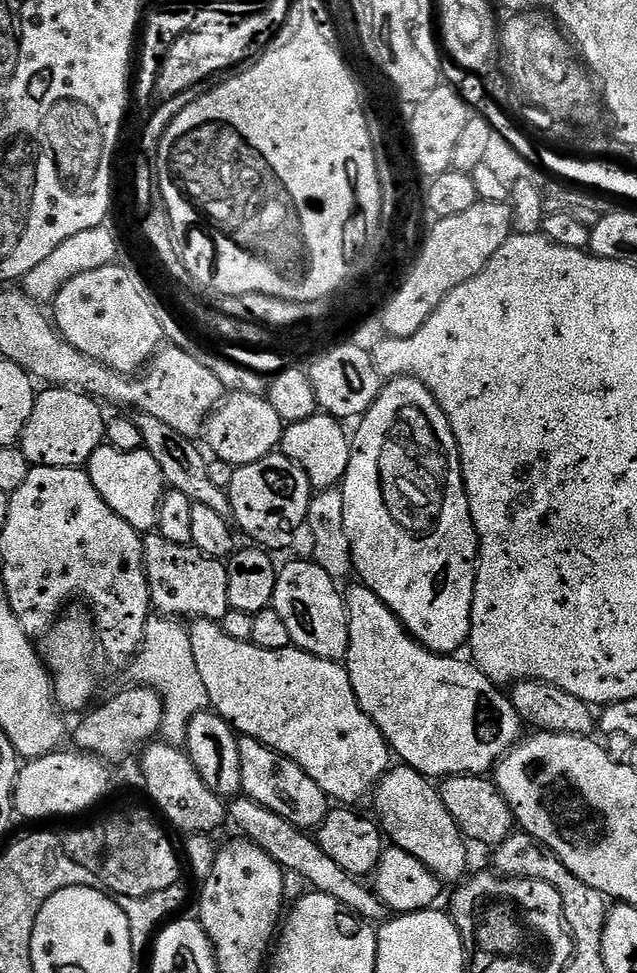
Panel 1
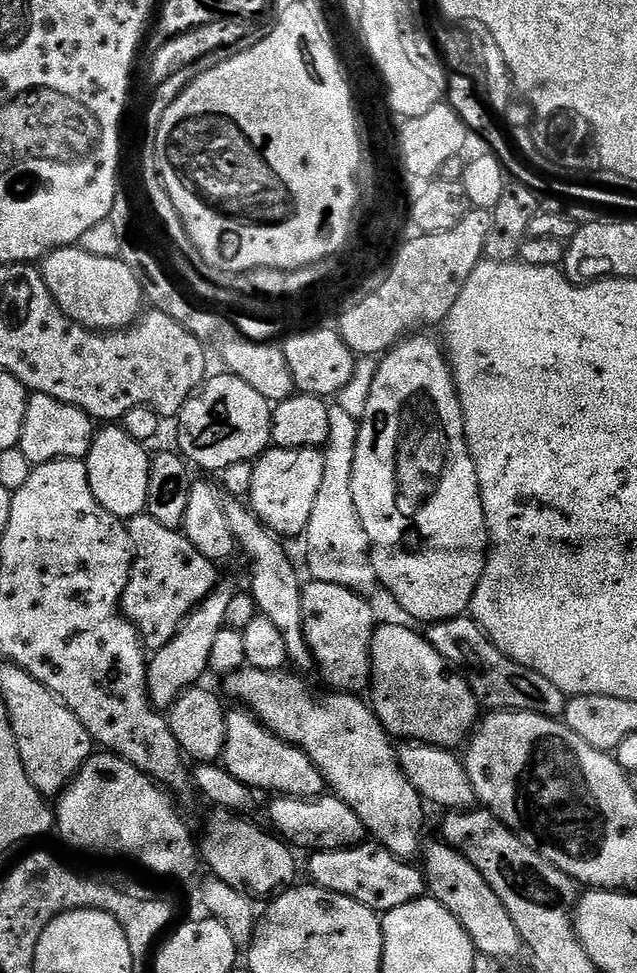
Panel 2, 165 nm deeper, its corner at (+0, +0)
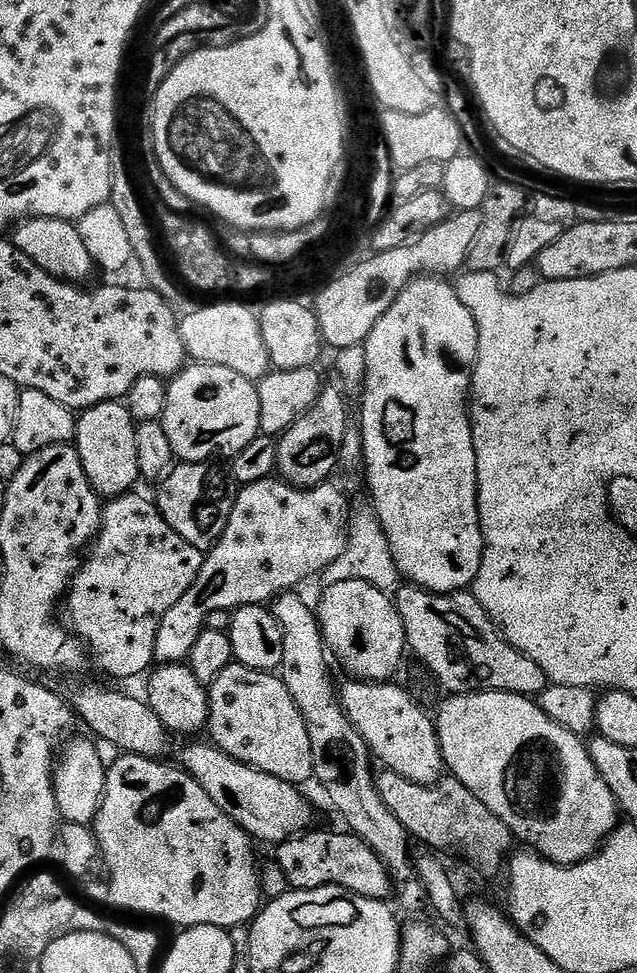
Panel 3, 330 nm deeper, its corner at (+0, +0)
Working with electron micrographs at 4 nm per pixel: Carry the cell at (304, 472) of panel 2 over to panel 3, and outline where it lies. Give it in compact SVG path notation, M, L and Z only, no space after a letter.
M325 383L320 390L320 397L314 402L314 406L294 426L290 426L279 437L276 449L276 472L279 479L285 480L296 488L316 488L325 483L328 476L336 468L336 462L341 459L343 439L350 429L348 423L349 397L339 383Z

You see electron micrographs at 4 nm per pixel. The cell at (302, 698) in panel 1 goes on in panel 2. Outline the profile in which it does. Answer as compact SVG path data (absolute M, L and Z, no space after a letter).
M245 667L243 670L232 670L223 677L224 688L236 700L241 700L243 707L251 712L265 728L268 728L278 738L287 744L301 748L314 762L314 766L322 774L325 785L330 789L331 795L336 796L358 818L362 818L365 833L375 843L381 844L400 859L412 860L421 851L420 835L424 832L425 801L414 790L414 786L400 771L400 762L397 749L394 747L393 737L389 736L380 719L367 703L360 701L356 694L328 694L325 700L319 700L308 689L303 675L292 670L277 670L264 672L261 668Z

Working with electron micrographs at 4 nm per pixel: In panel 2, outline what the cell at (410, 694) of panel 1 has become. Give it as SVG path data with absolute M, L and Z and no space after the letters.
M384 624L375 629L372 634L372 674L370 677L370 693L372 692L372 700L370 699L370 707L376 716L380 719L384 729L388 731L389 736L399 738L404 742L415 742L418 744L432 744L436 748L455 749L455 744L463 745L469 739L470 733L475 729L478 723L478 715L476 716L476 708L478 709L478 701L472 688L468 685L467 679L459 671L453 670L448 661L442 658L442 654L438 654L438 650L434 650L434 646L428 640L427 635L415 632L412 628L407 628L404 624Z

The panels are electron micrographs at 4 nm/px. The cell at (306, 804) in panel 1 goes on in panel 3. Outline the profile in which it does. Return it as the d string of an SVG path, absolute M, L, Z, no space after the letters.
M232 663L208 688L208 726L212 732L211 743L229 756L251 768L262 770L274 778L282 778L297 786L304 786L313 779L314 758L310 754L310 734L306 734L306 722L290 698L290 690L280 680L279 675L259 672L244 664Z

